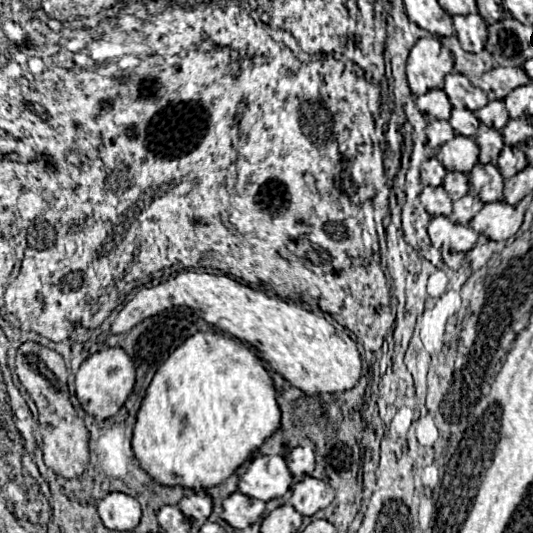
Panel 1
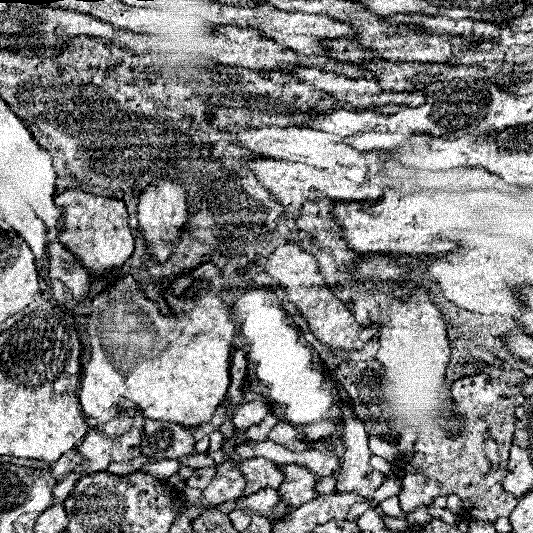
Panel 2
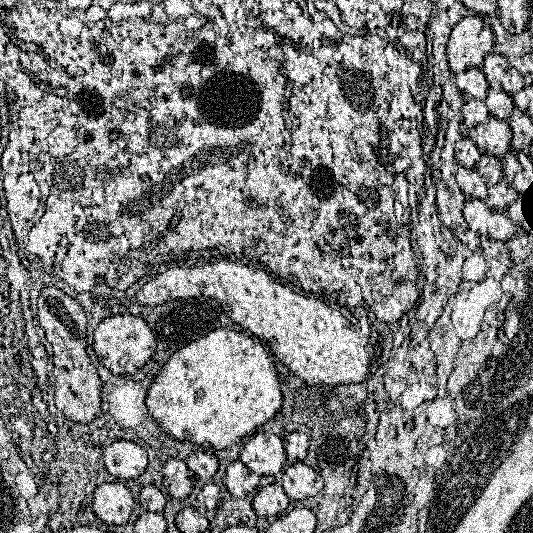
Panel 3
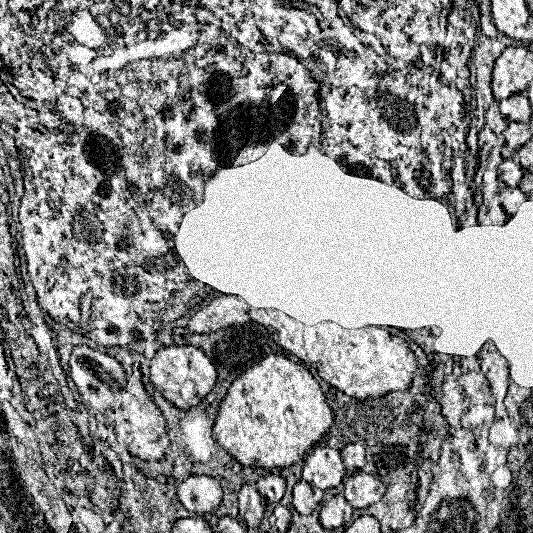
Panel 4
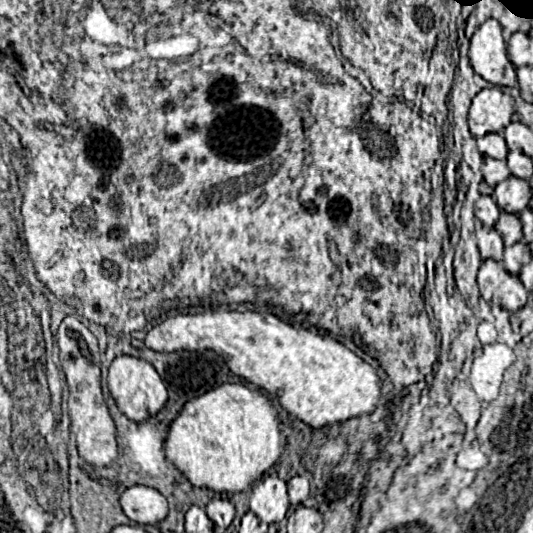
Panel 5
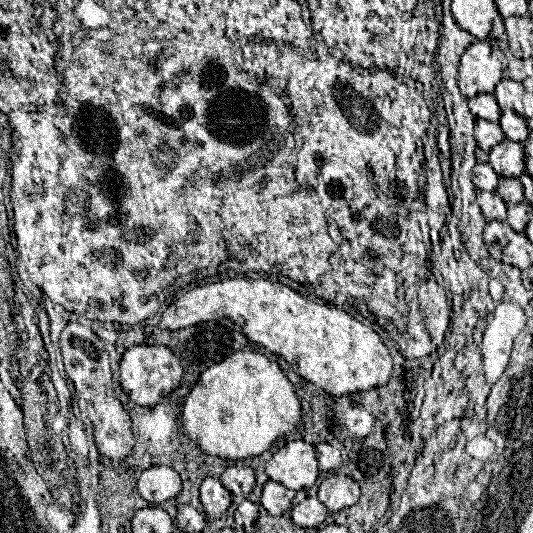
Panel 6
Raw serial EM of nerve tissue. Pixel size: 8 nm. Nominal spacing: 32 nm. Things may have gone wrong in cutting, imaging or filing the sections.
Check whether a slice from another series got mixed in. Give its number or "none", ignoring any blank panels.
2

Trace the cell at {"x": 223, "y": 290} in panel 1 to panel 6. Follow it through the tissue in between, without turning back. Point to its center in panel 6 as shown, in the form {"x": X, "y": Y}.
{"x": 331, "y": 349}

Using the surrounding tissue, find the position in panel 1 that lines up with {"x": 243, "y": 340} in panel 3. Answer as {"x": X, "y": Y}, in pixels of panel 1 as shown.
{"x": 223, "y": 343}

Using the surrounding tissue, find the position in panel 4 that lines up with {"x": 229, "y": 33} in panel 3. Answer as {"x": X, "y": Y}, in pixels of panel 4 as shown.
{"x": 245, "y": 61}

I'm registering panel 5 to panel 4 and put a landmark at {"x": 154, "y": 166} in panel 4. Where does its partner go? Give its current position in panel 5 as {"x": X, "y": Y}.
{"x": 151, "y": 155}

